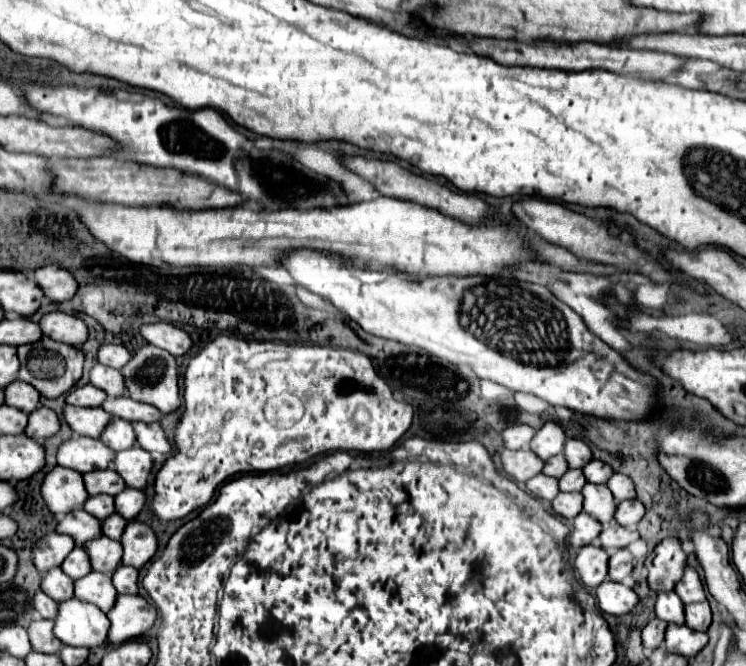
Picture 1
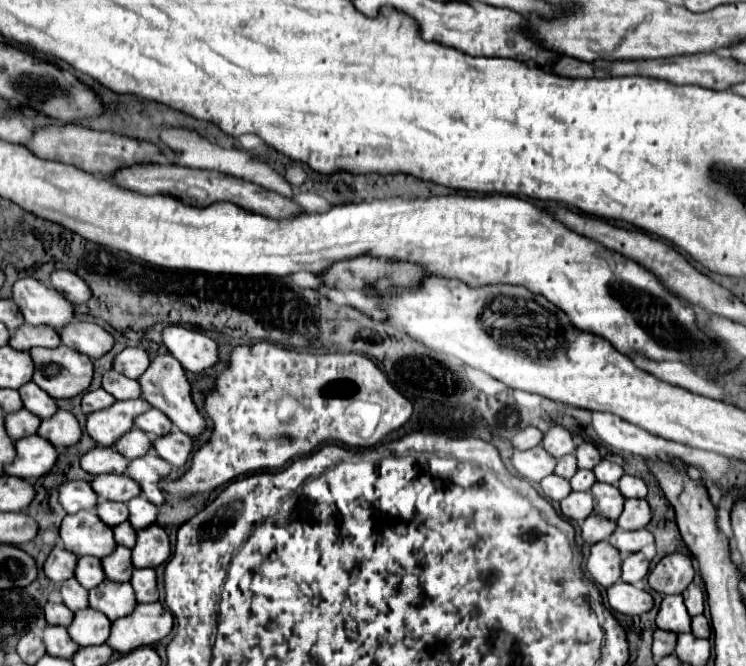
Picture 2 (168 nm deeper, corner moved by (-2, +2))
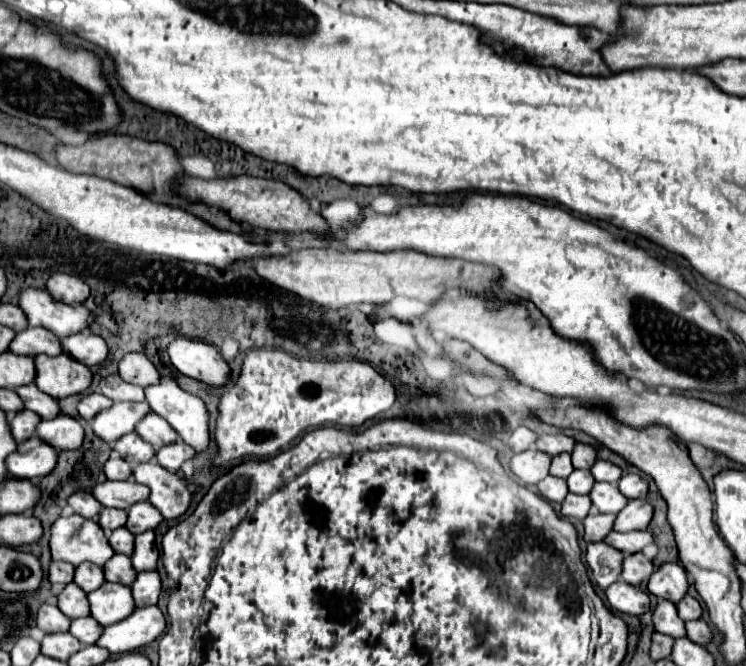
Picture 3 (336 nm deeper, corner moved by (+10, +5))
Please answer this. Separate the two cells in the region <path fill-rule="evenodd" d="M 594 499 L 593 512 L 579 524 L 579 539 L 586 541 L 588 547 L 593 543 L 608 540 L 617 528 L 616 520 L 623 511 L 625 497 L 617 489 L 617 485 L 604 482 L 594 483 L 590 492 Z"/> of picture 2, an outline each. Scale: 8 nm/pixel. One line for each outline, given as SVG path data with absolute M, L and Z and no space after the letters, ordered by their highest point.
M596 481L589 493L592 493L594 499L594 514L616 522L625 502L625 497L617 489L617 485Z
M592 512L579 524L579 539L581 541L580 527L582 527L582 539L586 541L586 546L591 547L593 543L608 540L608 537L610 537L617 528L617 523L609 521L606 517L599 517Z

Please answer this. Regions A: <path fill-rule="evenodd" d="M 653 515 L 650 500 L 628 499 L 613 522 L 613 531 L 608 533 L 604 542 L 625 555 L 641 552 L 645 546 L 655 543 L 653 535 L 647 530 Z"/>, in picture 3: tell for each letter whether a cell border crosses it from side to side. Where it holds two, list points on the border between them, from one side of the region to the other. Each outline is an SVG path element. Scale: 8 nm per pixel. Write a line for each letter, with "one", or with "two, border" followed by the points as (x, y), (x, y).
A: two, border (646, 529), (625, 532), (613, 531)

